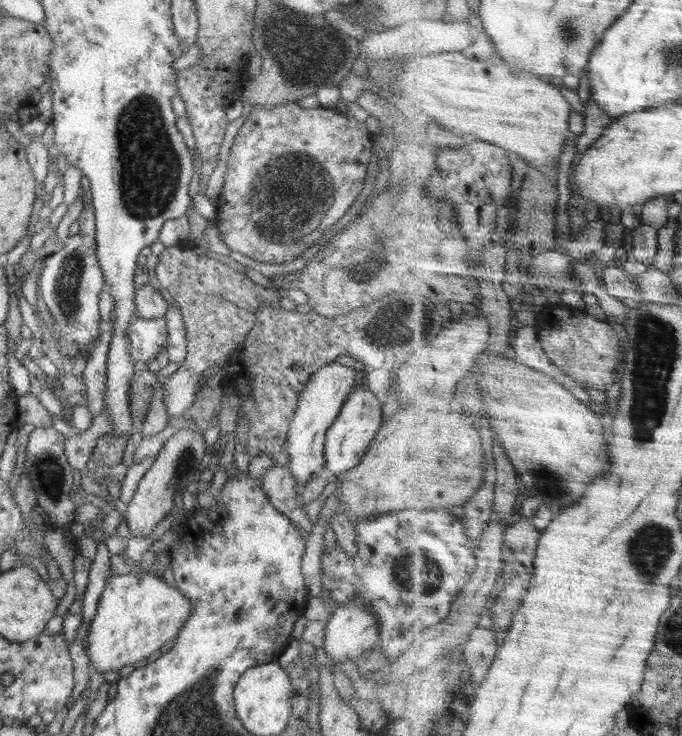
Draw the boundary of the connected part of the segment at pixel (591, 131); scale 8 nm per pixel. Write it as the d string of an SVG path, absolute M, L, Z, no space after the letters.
M591 93L587 101L584 115L584 127L581 135L577 136L575 158L579 159L590 146L598 140L605 132L606 128L612 123L610 116L605 110L599 108Z

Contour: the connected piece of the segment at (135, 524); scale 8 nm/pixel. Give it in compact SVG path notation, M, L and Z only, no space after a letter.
M178 430L178 433L166 440L160 452L155 455L155 462L138 482L126 509L125 522L132 537L152 537L161 527L165 527L166 514L174 508L176 492L183 493L187 500L193 484L200 478L200 464L206 452L206 441L194 430Z

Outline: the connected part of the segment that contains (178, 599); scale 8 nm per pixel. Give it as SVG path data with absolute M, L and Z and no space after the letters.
M125 571L107 578L96 616L89 624L87 655L90 667L95 671L120 670L148 658L162 648L168 640L176 638L193 606L181 593L170 587L164 578L138 571Z

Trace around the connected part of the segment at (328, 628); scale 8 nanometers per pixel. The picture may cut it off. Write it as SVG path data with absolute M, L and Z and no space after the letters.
M356 597L353 601L333 609L333 616L325 625L325 641L322 646L333 660L333 664L354 660L359 654L364 654L379 645L380 633L378 619L365 602L360 597Z

